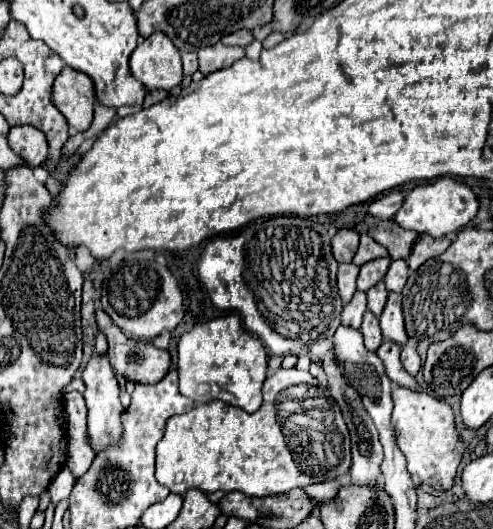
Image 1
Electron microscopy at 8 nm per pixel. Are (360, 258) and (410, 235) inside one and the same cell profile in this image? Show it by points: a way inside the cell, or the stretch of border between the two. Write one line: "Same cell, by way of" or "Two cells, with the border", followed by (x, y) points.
Two cells, with the border (359, 231), (371, 234), (372, 238), (374, 238), (376, 242), (379, 242), (380, 244), (382, 244), (382, 246), (385, 246), (388, 249), (389, 257)

